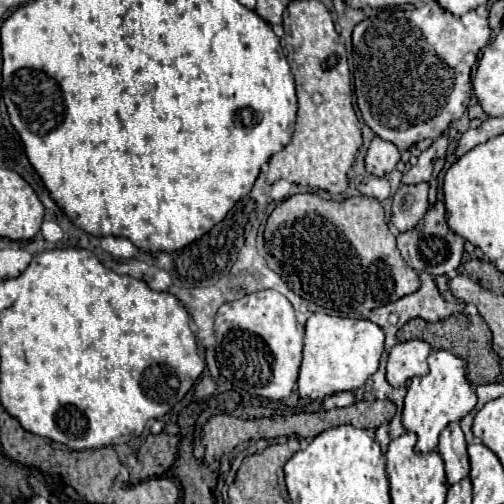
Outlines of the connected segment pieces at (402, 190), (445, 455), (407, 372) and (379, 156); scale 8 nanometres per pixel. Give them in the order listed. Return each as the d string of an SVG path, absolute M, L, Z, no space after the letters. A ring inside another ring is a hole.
M427 182L415 186L409 184L399 186L399 190L393 196L393 212L391 212L391 222L399 228L399 232L415 228L417 222L423 218L423 214L429 208L427 192L429 192Z
M451 422L441 432L437 452L441 454L441 458L445 462L445 474L447 474L449 484L455 484L469 476L467 442L465 442L465 434L463 434L459 422Z
M405 340L389 350L387 358L387 380L391 386L403 386L413 376L425 376L427 356L431 346L425 340Z
M375 136L367 150L367 156L365 156L365 168L367 168L367 172L371 172L375 176L385 176L391 170L395 170L395 164L399 160L401 160L401 154L399 154L397 146Z

